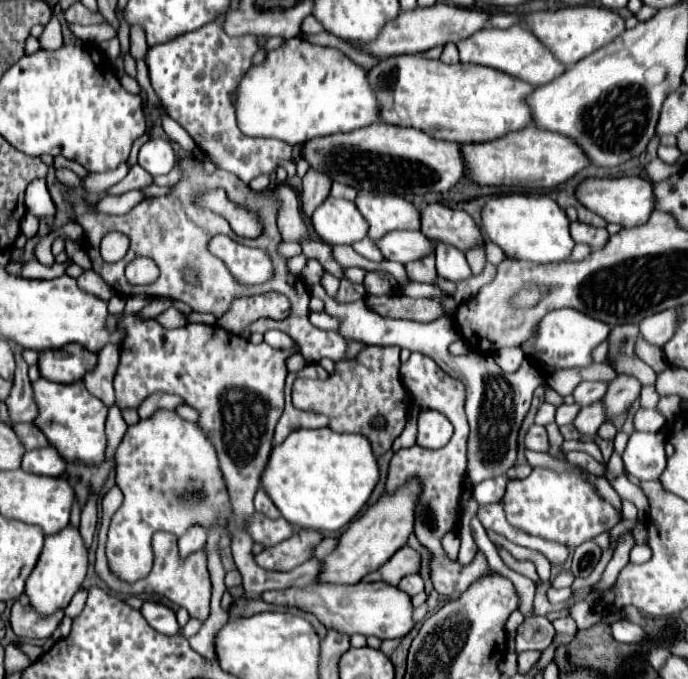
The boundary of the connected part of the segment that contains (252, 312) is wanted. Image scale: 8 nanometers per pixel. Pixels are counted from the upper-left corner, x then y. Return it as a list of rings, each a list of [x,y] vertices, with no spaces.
[[[267,292],[259,296],[245,296],[233,300],[233,304],[229,304],[229,312],[217,318],[217,324],[233,334],[239,334],[241,330],[245,330],[245,326],[253,324],[263,316],[279,320],[285,318],[287,312],[289,312],[289,300],[283,294]]]

